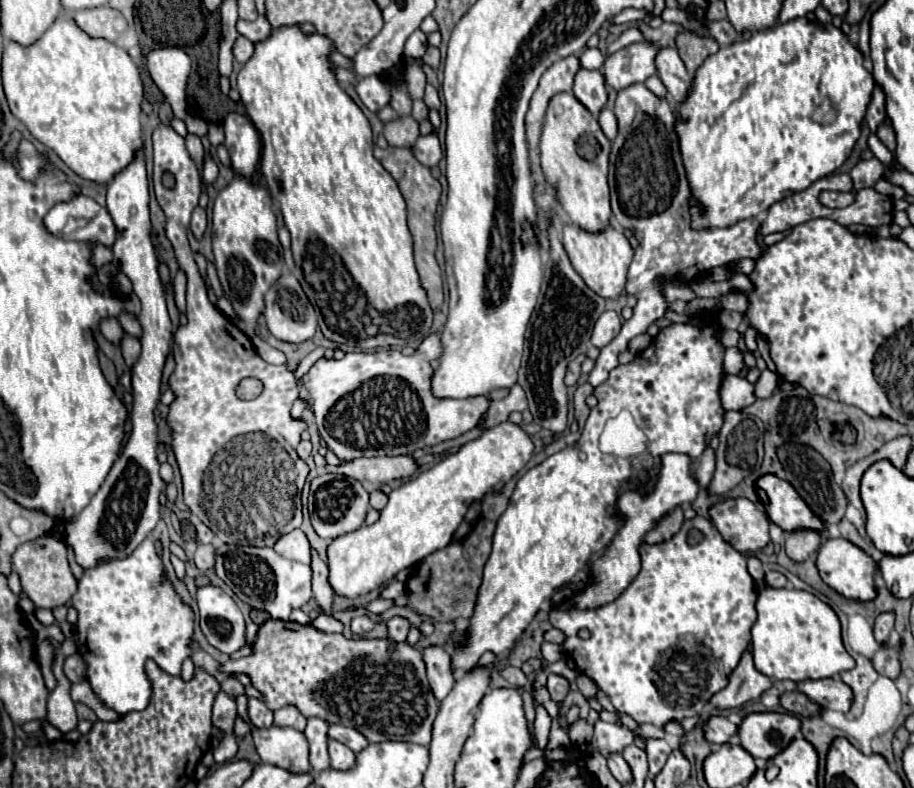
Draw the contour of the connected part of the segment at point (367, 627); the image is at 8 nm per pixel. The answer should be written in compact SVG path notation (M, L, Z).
M367 615L355 617L353 623L351 623L351 633L357 635L357 637L363 637L363 635L365 635L367 631L371 631L373 627L375 627L375 621L373 621L371 617L367 617Z

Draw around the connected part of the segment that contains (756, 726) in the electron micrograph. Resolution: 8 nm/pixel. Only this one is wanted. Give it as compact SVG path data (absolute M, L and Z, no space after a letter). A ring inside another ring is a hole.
M751 713L739 725L739 741L757 759L773 759L801 733L801 721L789 713Z

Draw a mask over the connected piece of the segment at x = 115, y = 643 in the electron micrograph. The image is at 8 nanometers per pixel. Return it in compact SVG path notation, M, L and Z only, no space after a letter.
M145 539L145 543L141 543L141 547L137 547L137 551L129 559L121 559L117 563L101 563L101 567L95 567L93 571L85 571L83 579L79 581L79 589L71 601L79 613L75 631L77 649L87 663L85 679L89 681L97 699L121 717L149 707L153 687L145 673L147 659L153 659L165 673L177 677L181 675L183 661L193 653L191 641L195 631L195 613L181 599L175 585L167 579L165 565L157 555L151 539Z

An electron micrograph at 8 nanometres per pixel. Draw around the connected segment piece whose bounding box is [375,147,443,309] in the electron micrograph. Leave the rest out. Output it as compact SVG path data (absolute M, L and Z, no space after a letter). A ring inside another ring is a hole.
M375 147L375 157L381 161L381 165L393 175L393 179L399 183L399 189L407 201L407 213L409 213L409 229L415 241L415 263L421 277L423 287L427 289L429 303L433 309L439 309L443 303L443 279L441 269L435 261L435 249L437 249L437 231L435 231L435 213L441 199L441 183L433 179L427 165L419 163L413 155L411 147Z

